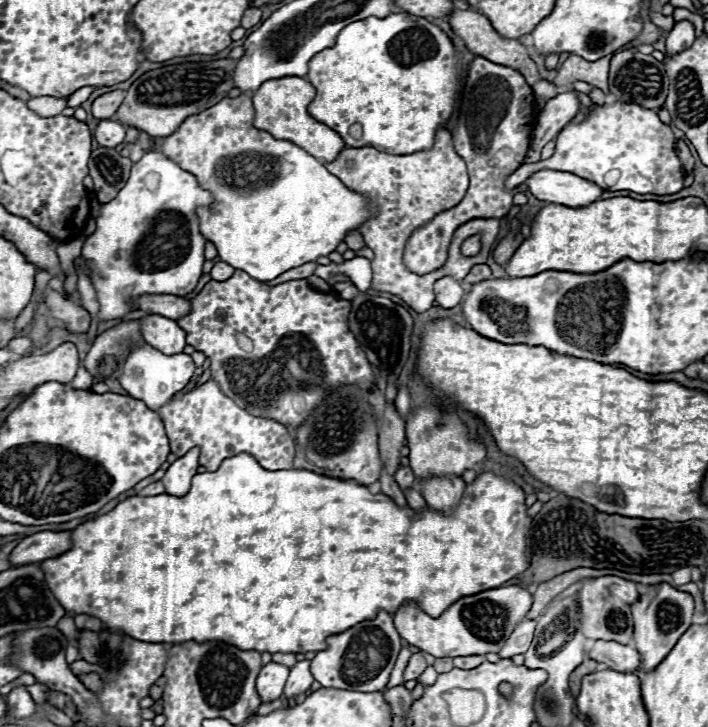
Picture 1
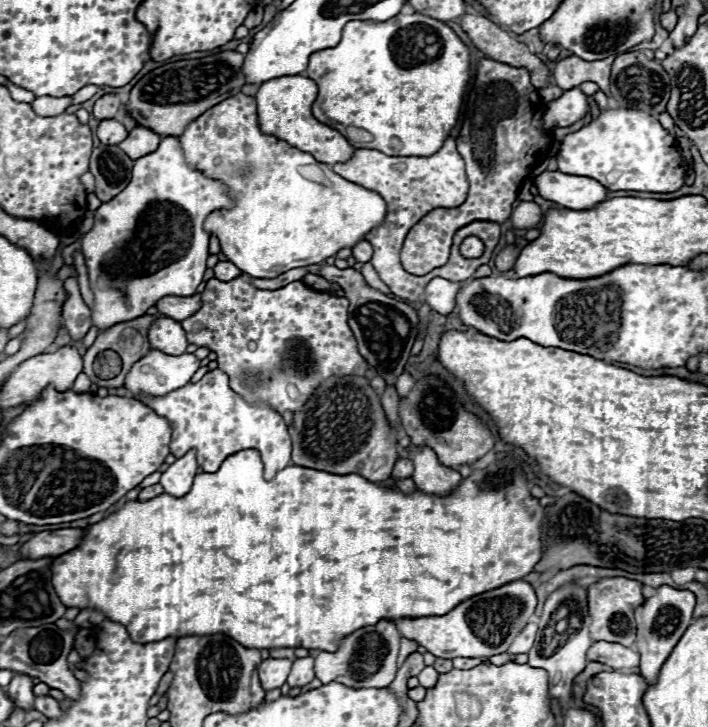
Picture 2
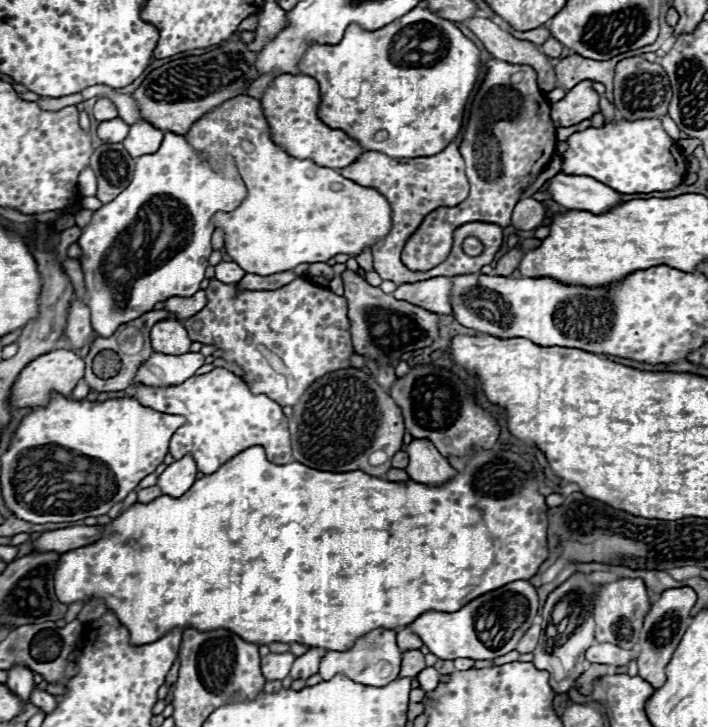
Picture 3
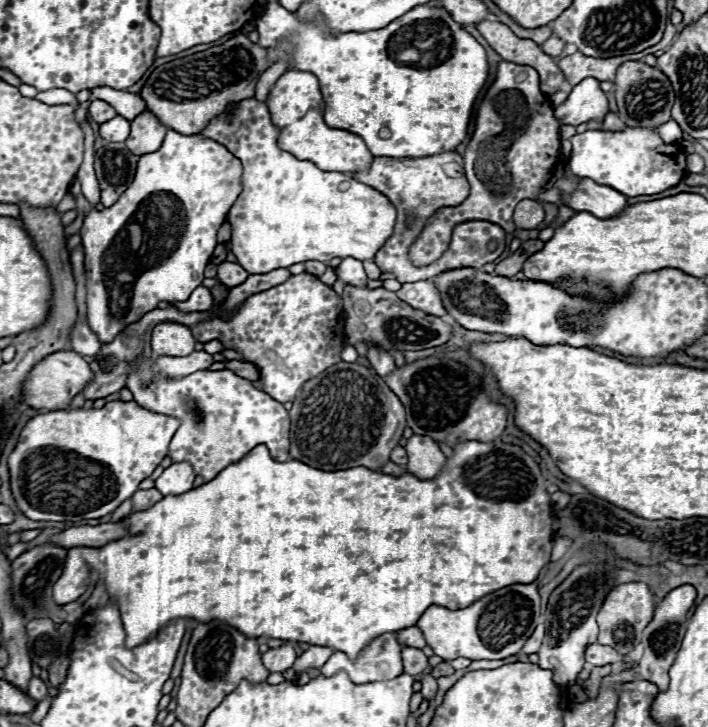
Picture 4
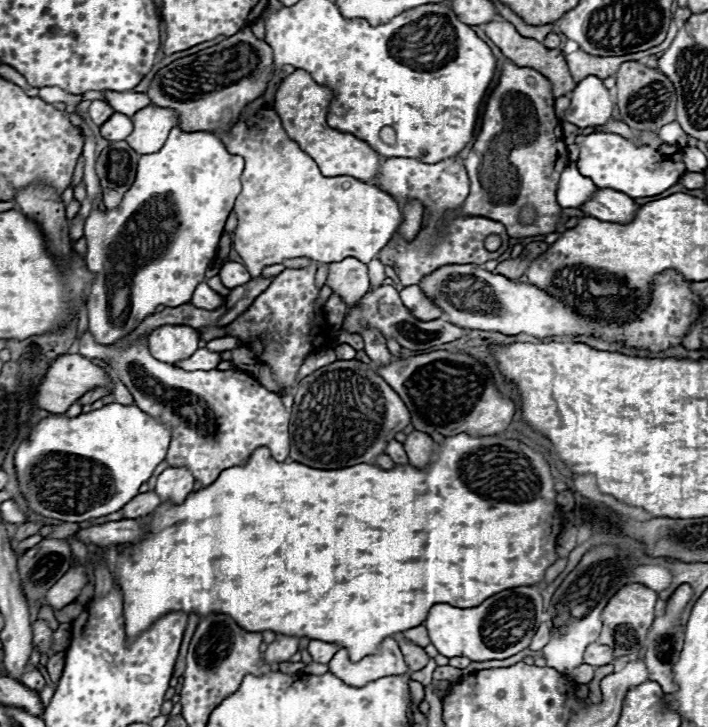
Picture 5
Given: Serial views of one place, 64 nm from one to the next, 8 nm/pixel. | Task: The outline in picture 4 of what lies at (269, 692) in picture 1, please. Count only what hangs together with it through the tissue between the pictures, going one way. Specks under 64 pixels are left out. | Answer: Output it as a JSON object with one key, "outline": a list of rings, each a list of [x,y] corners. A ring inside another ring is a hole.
{"outline":[[[284,642],[278,648],[270,648],[266,654],[262,654],[262,662],[270,672],[284,672],[290,668],[296,660],[294,642]]]}

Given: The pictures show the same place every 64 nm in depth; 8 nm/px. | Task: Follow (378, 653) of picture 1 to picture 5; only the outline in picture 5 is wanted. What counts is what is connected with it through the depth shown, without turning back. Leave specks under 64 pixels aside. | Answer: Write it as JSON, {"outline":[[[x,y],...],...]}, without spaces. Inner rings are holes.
{"outline":[[[386,638],[382,642],[380,654],[366,656],[358,662],[350,662],[350,658],[344,658],[344,648],[340,648],[328,662],[328,668],[334,676],[342,678],[350,686],[362,686],[370,680],[378,680],[384,676],[400,676],[408,672],[404,656],[394,638]]]}

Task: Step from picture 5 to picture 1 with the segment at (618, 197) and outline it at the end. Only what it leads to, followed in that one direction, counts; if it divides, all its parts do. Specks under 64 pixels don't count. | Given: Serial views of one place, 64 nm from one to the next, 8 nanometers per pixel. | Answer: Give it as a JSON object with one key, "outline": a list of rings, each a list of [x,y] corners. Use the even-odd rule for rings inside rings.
{"outline":[[[540,170],[530,176],[528,186],[538,200],[564,204],[570,208],[582,208],[586,204],[592,204],[594,200],[600,200],[604,192],[588,180],[560,170]]]}

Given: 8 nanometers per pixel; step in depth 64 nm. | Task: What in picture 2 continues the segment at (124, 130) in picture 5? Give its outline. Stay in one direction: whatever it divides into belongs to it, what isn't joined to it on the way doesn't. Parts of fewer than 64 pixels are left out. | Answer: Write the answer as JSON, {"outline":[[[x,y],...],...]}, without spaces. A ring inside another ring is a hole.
{"outline":[[[102,120],[96,130],[96,136],[100,138],[102,144],[112,146],[112,144],[120,144],[128,136],[128,130],[118,120]]]}

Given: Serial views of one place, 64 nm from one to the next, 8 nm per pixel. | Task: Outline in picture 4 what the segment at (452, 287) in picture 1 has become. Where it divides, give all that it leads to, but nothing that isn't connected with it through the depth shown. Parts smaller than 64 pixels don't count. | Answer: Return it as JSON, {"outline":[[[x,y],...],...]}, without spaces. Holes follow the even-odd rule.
{"outline":[[[432,280],[404,284],[396,294],[400,300],[410,304],[412,308],[418,308],[420,312],[426,312],[428,316],[444,316],[446,314],[446,308],[442,306],[442,300],[440,300]]]}

